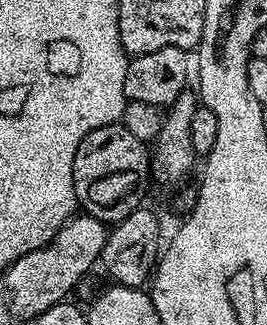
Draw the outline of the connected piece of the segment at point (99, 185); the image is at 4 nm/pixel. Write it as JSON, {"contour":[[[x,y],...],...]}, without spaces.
{"contour":[[[119,122],[97,128],[81,140],[77,148],[77,156],[73,156],[73,188],[78,209],[91,218],[96,218],[108,224],[121,221],[125,216],[144,205],[143,197],[147,194],[151,176],[151,156],[148,143],[137,140],[129,128]]]}

